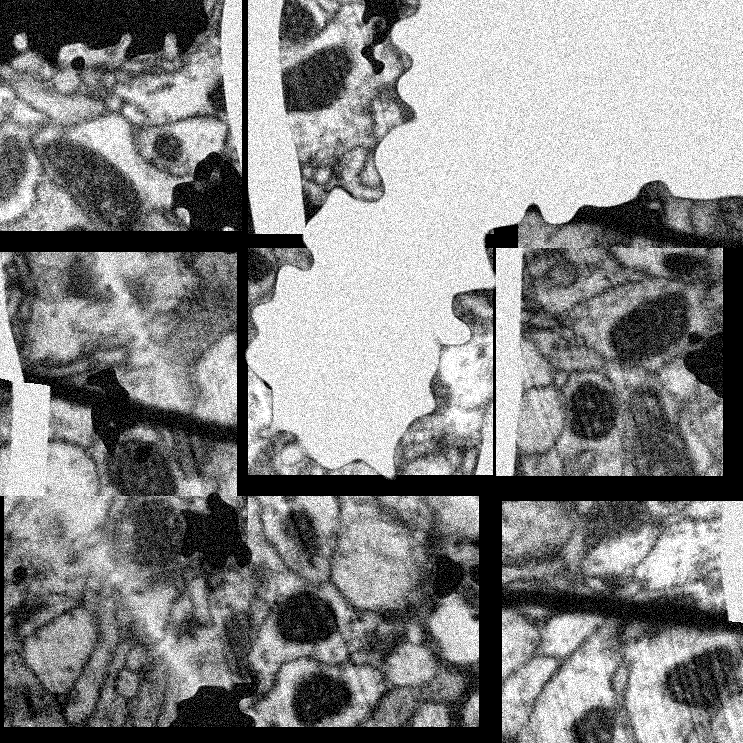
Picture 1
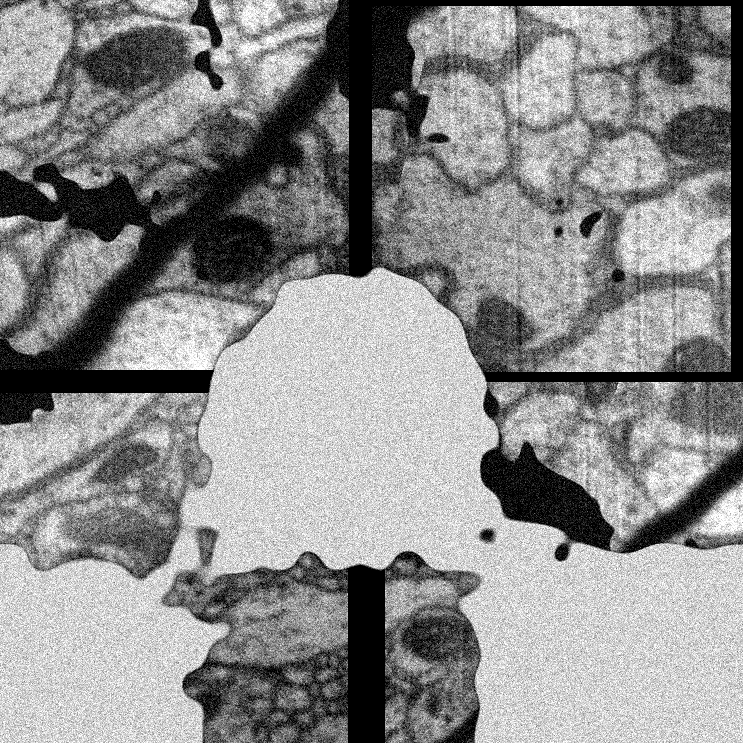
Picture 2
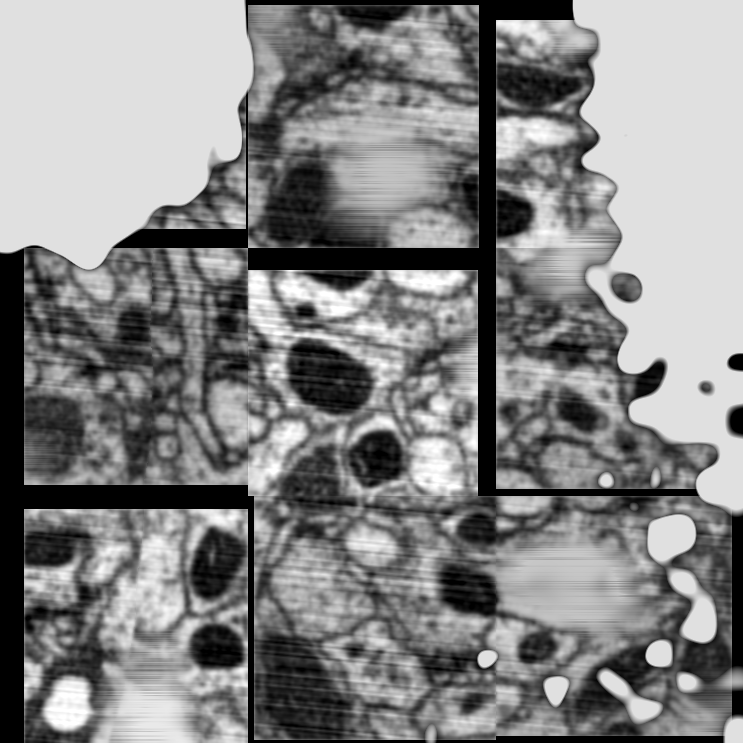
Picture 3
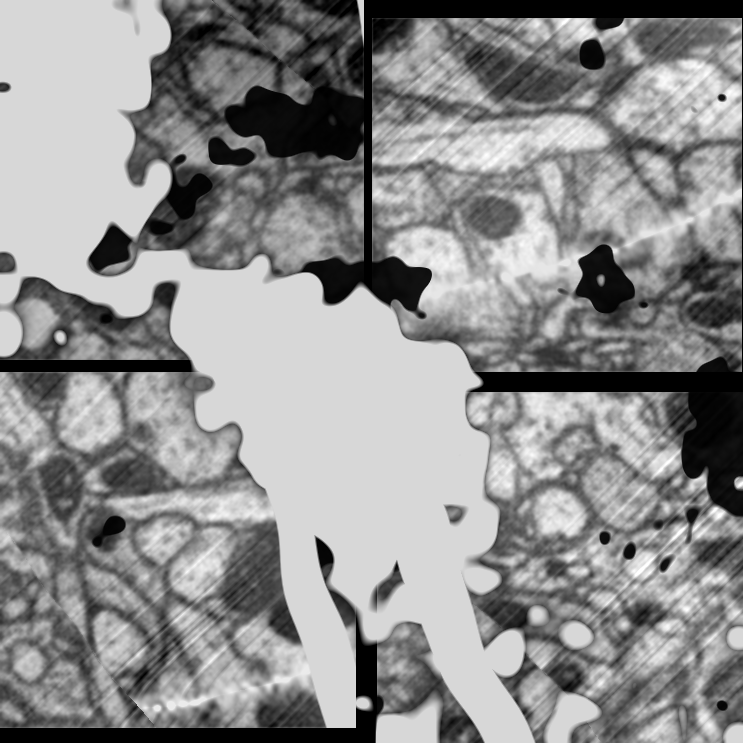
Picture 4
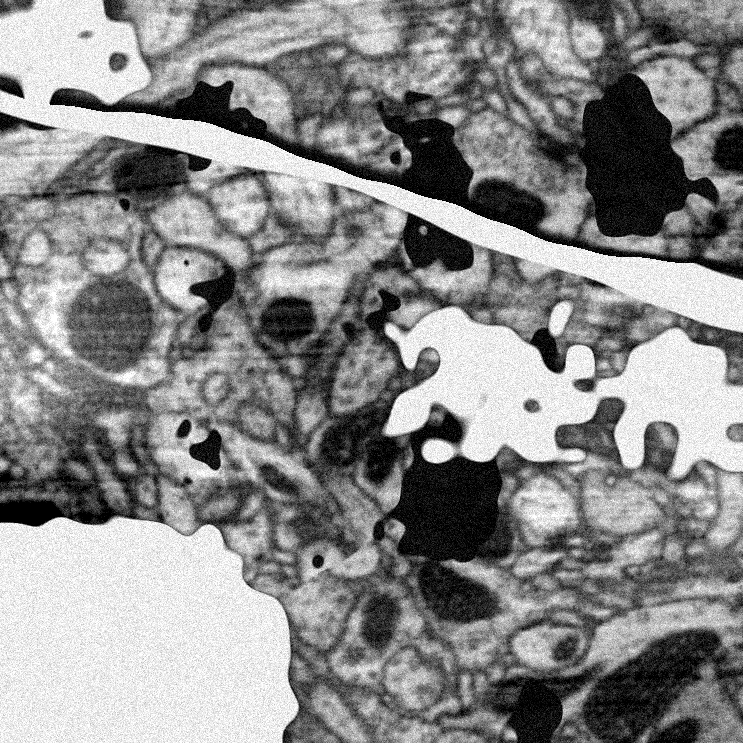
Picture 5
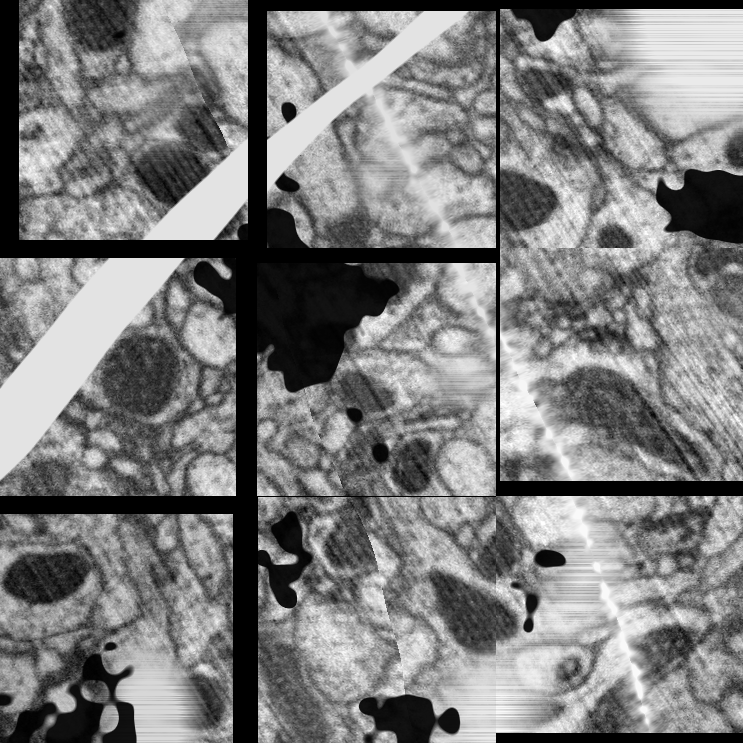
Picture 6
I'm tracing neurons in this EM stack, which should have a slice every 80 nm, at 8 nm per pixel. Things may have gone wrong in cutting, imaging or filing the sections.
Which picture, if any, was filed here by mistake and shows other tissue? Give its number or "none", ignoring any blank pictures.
2

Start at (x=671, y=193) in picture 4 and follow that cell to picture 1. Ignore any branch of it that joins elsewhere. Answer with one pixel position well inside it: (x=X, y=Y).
(x=565, y=633)

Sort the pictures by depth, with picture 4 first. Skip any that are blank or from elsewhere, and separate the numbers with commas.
4, 3, 1, 6, 5

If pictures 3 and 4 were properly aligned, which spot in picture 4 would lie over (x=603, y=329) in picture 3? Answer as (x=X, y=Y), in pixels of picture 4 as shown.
(x=633, y=349)

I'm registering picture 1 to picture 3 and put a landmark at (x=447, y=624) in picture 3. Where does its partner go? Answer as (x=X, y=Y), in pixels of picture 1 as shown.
(x=327, y=123)

